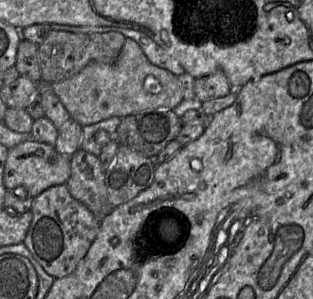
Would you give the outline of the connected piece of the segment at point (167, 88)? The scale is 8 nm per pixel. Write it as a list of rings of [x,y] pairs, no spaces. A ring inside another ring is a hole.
[[[126,38],[114,63],[90,63],[76,75],[54,82],[51,87],[71,119],[82,127],[111,117],[124,118],[145,110],[174,110],[185,99],[178,76],[154,65],[132,38]]]

